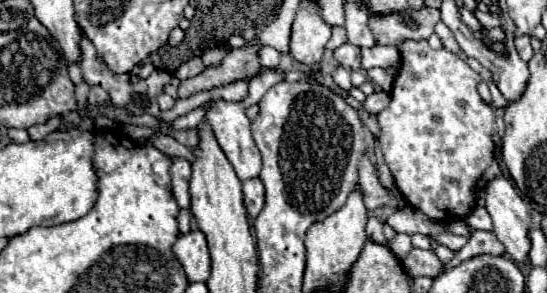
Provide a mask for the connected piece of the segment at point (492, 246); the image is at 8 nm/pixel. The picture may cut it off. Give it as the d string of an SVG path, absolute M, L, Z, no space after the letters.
M474 230L468 244L454 256L452 262L446 264L446 268L452 268L452 266L458 266L460 262L464 260L470 260L472 256L478 256L478 254L504 254L504 246L502 242L496 238L494 232L480 232L480 230Z

